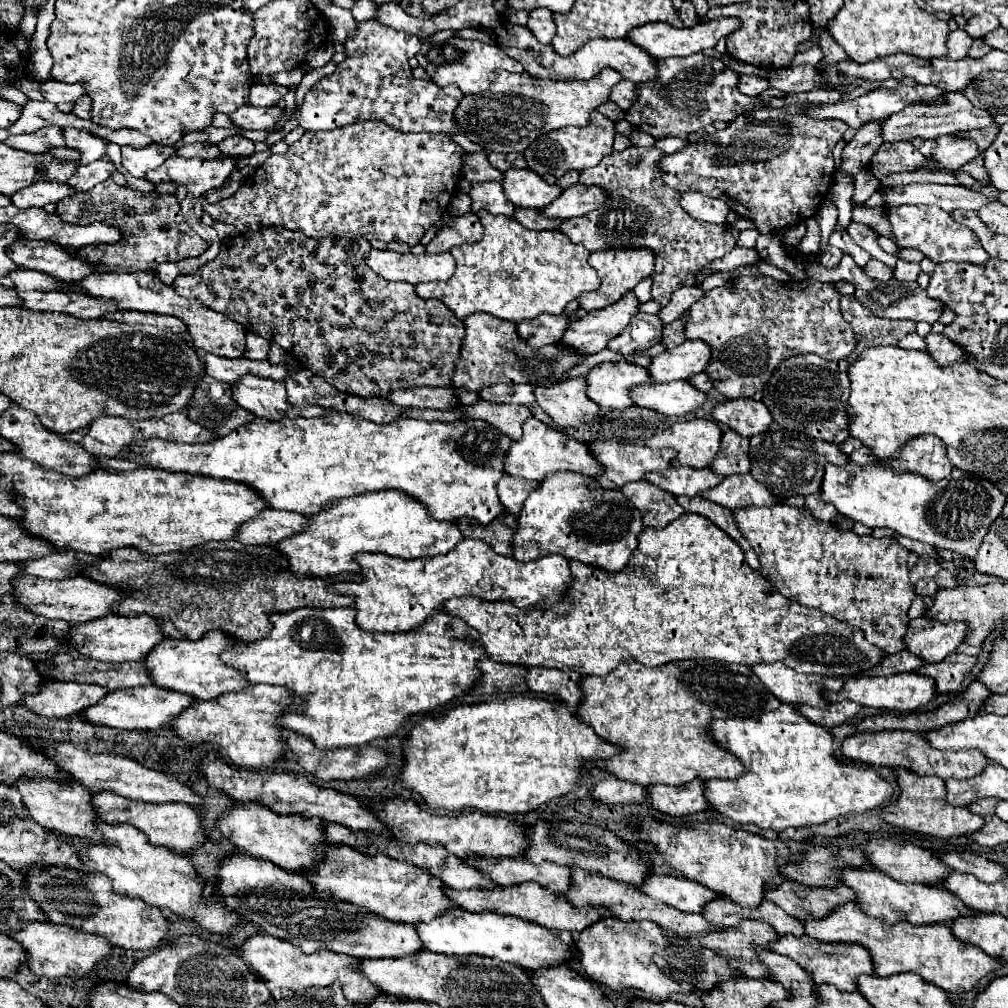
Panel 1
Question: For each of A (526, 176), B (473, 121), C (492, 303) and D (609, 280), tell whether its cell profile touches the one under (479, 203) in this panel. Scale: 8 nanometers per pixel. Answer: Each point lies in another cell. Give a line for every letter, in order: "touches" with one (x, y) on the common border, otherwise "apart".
A: touches (507, 195)
B: apart
C: touches (495, 214)
D: apart

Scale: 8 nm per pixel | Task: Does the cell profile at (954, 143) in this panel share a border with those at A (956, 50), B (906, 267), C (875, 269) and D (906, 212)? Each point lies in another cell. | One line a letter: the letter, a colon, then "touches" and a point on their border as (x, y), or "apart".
A: apart
B: apart
C: apart
D: apart

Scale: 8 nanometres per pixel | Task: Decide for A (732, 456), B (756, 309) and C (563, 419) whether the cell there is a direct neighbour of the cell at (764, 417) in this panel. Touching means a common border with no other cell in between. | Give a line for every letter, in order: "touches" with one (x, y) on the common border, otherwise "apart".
A: touches (739, 433)
B: touches (739, 397)
C: apart

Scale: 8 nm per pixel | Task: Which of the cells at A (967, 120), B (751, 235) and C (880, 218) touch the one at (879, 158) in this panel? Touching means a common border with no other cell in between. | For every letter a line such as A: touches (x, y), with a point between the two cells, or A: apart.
A: touches (897, 140)
B: apart
C: apart

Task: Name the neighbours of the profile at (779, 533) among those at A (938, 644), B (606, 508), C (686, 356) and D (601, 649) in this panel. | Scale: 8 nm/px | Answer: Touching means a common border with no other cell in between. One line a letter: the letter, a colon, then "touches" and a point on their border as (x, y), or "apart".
A: touches (904, 636)
B: apart
C: apart
D: touches (823, 612)

